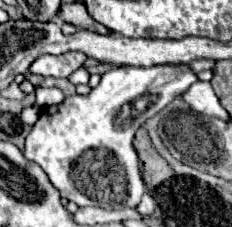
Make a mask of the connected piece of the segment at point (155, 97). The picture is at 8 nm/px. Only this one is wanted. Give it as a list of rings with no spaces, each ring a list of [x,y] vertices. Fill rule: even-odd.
[[[163,64],[151,68],[111,68],[103,74],[99,86],[93,88],[87,96],[67,96],[63,104],[41,110],[37,124],[27,136],[25,156],[37,162],[47,172],[51,184],[59,188],[63,198],[77,202],[79,206],[97,206],[105,210],[137,206],[145,192],[145,184],[139,170],[139,158],[133,148],[135,132],[147,118],[163,110],[169,102],[173,102],[177,96],[189,90],[189,86],[197,80],[197,72],[193,72],[185,64]]]

